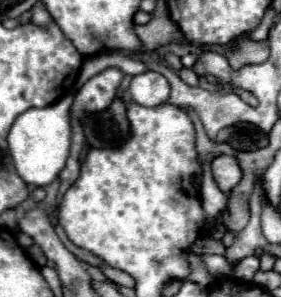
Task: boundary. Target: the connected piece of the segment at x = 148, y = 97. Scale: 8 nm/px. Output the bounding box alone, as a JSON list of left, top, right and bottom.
[130,72,170,106]

